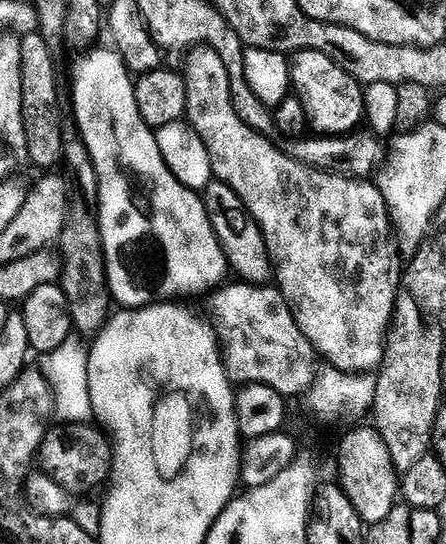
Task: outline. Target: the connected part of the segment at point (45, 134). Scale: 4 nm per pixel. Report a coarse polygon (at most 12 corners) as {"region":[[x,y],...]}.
{"region":[[41,33],[21,39],[30,159],[43,171],[68,143],[58,70]]}

